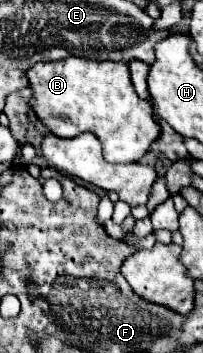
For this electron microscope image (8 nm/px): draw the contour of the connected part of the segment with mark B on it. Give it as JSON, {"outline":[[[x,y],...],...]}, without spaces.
{"outline":[[[81,57],[41,61],[27,71],[27,79],[33,89],[29,107],[39,121],[57,137],[75,137],[83,131],[93,133],[101,141],[103,157],[109,163],[139,161],[159,137],[153,105],[137,97],[125,63]]]}

